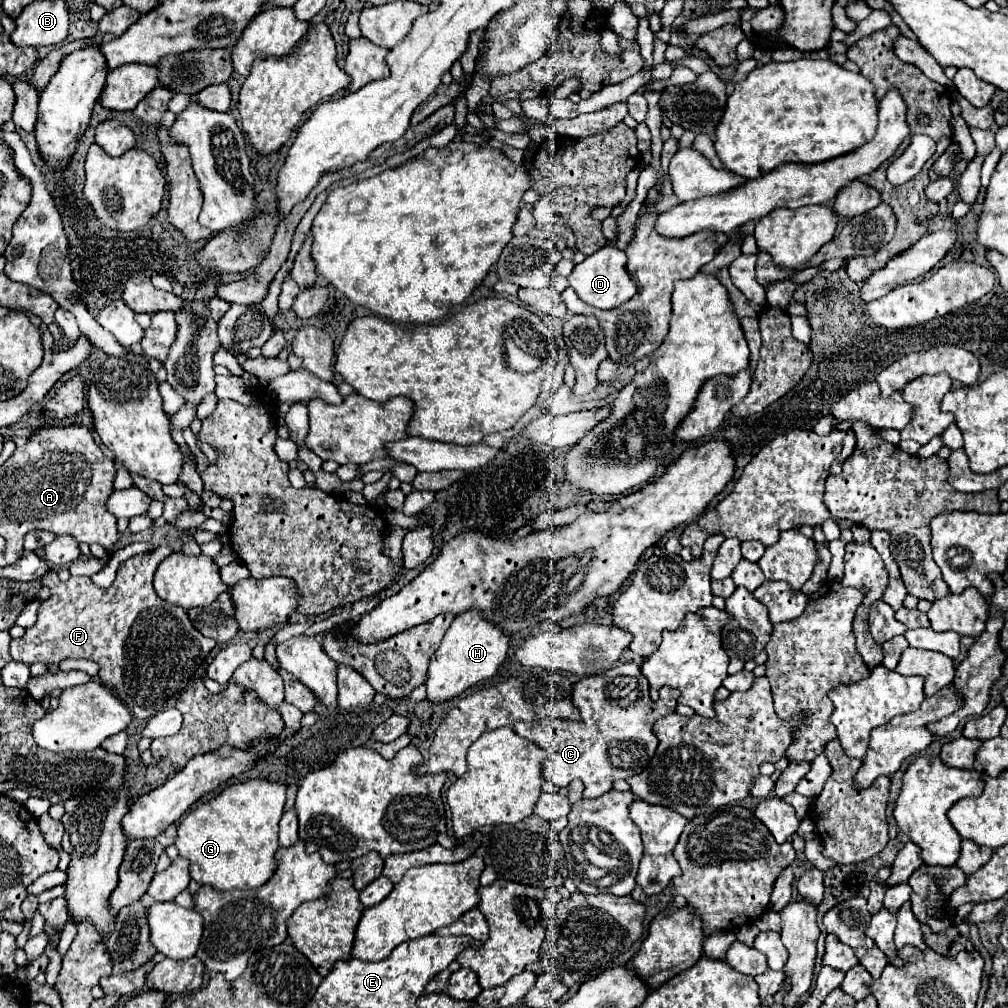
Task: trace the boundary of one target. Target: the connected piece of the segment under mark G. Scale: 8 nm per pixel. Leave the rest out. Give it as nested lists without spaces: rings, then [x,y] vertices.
[[[248,780],[242,784],[232,784],[224,788],[218,796],[200,804],[196,810],[186,814],[178,824],[174,846],[180,852],[180,858],[190,862],[190,876],[200,886],[212,886],[216,890],[234,890],[234,888],[258,888],[262,886],[276,870],[274,852],[278,850],[278,822],[286,802],[286,786],[268,780]]]

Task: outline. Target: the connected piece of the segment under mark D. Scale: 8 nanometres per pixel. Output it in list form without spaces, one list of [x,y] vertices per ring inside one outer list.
[[[606,244],[604,248],[586,256],[584,262],[576,264],[572,274],[568,276],[568,282],[576,290],[580,300],[584,300],[586,304],[590,304],[594,308],[604,308],[604,310],[616,308],[636,294],[636,284],[630,280],[628,272],[626,272],[626,254],[618,248],[614,248],[612,244]]]

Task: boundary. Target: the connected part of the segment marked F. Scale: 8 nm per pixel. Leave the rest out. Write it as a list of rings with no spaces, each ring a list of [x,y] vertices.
[[[160,546],[152,552],[138,554],[120,564],[116,572],[116,580],[110,588],[98,588],[90,578],[70,578],[68,582],[60,582],[58,574],[50,570],[42,578],[42,586],[50,588],[50,598],[40,604],[38,620],[34,626],[26,628],[22,638],[12,638],[10,656],[14,662],[24,662],[28,666],[42,662],[46,666],[60,664],[66,658],[90,658],[100,664],[100,682],[114,692],[116,696],[130,706],[132,714],[140,720],[148,720],[156,716],[166,702],[176,696],[180,690],[188,686],[192,676],[204,664],[210,650],[216,646],[212,638],[202,636],[190,622],[188,612],[176,604],[168,604],[152,588],[152,576],[160,562],[172,554],[172,548]]]

